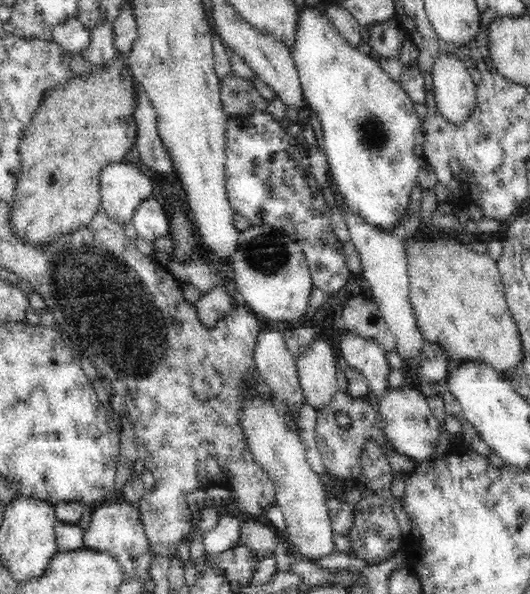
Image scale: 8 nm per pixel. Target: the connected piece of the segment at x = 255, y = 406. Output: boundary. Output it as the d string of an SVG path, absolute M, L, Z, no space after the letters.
M255 396L244 403L240 419L248 450L275 484L276 502L287 522L281 536L295 545L303 556L316 562L335 551L335 533L329 518L328 497L323 482L309 466L299 438L285 426L285 418L273 407L271 400Z

